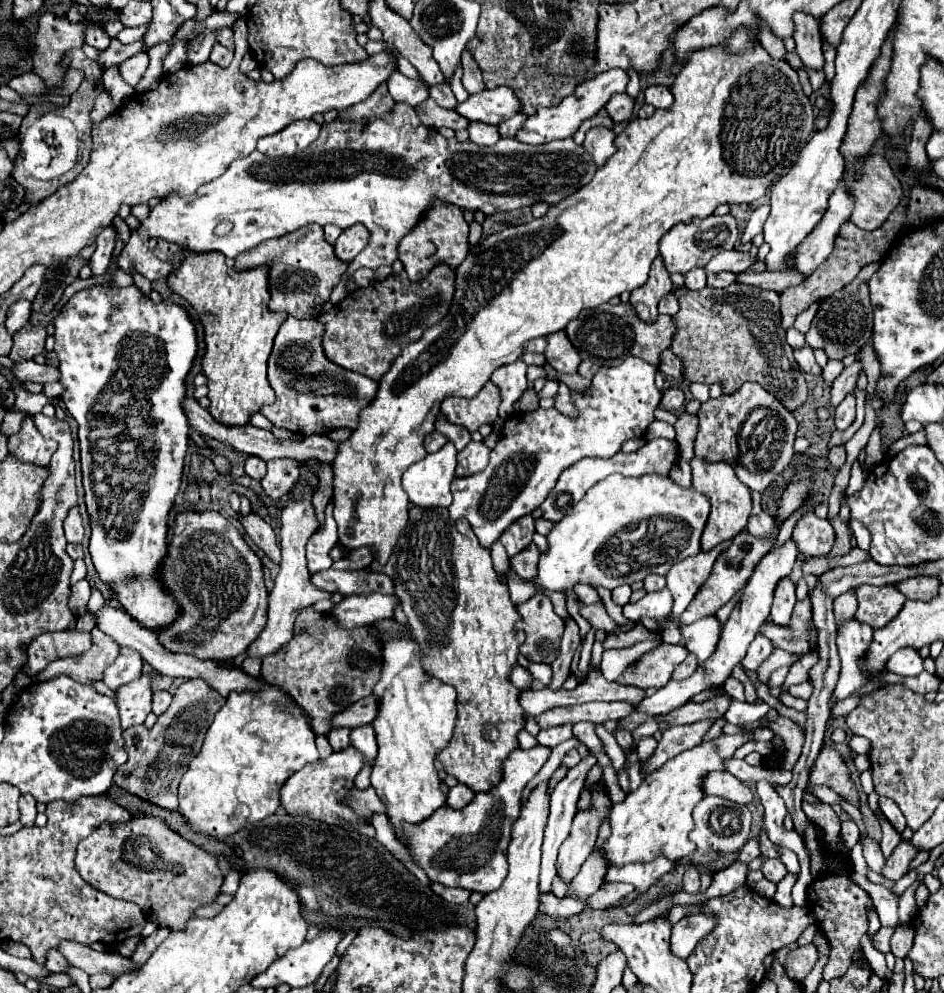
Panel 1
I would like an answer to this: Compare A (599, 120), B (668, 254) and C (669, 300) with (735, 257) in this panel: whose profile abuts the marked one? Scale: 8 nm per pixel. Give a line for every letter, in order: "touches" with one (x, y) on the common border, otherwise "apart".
A: apart
B: touches (717, 254)
C: apart

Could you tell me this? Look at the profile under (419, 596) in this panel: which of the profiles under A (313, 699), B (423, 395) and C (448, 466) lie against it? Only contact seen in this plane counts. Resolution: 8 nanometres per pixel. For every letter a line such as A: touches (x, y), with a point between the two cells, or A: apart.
A: apart
B: touches (396, 543)
C: touches (431, 507)

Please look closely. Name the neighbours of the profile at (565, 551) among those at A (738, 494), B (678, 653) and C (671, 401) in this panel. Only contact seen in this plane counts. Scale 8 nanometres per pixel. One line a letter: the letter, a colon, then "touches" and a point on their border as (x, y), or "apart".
A: touches (708, 513)
B: apart
C: apart

